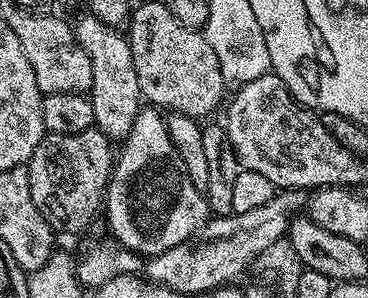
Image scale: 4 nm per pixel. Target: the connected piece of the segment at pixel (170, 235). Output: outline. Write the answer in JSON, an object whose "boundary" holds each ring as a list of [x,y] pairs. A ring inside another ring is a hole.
{"boundary":[[[155,107],[140,108],[129,135],[121,142],[121,148],[111,170],[111,180],[107,183],[105,194],[107,225],[111,228],[112,235],[120,241],[119,245],[124,250],[138,253],[143,259],[150,259],[169,251],[169,247],[177,247],[192,240],[203,228],[203,222],[208,220],[207,198],[204,190],[193,187],[177,155],[177,147],[173,147],[164,114]]]}

